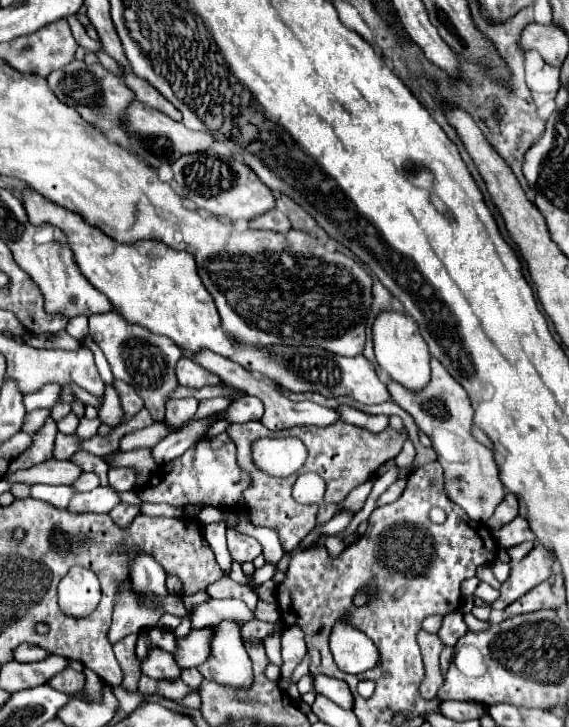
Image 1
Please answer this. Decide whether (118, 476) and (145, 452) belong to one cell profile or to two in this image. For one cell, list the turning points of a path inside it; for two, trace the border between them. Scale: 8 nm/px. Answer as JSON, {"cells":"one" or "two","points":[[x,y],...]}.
{"cells":"two","points":[[110,468],[133,466],[138,471],[136,486]]}

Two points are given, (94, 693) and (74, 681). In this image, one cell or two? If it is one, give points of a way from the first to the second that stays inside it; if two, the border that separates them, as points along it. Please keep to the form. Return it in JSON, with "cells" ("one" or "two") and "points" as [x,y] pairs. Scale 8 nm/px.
{"cells":"two","points":[[83,673],[86,677],[84,692],[86,692],[87,699]]}

